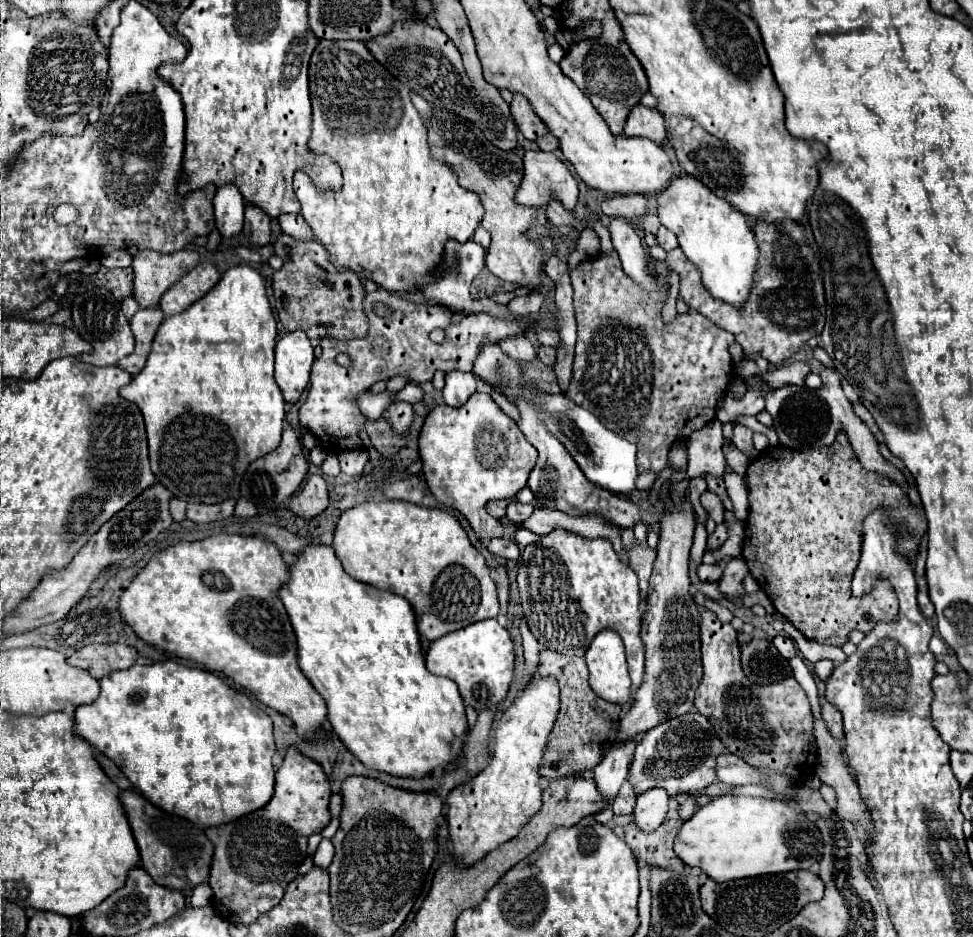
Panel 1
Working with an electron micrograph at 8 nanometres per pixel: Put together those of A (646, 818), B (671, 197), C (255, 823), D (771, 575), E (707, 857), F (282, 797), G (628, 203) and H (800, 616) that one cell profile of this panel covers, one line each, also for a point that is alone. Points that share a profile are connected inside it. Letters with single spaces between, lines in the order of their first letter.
A
B
C F
D H
E
G

